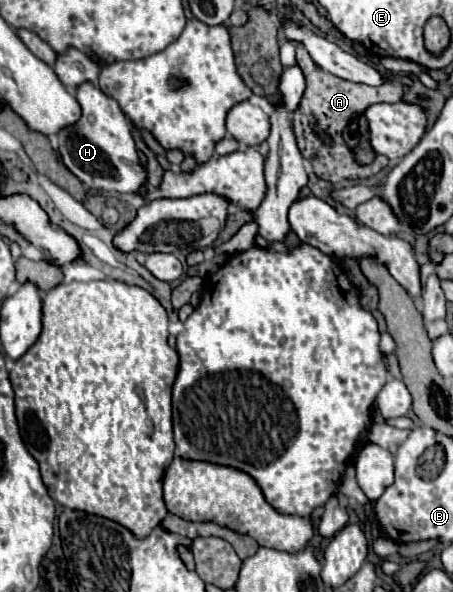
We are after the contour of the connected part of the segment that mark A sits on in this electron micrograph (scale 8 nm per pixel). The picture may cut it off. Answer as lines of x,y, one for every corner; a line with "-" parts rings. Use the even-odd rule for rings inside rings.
297,49
297,63
305,73
307,89
305,89
305,97
301,99
301,105
297,107
297,113
293,113
293,125
295,125
297,147
301,155
311,163
313,173
319,179
339,183
341,179
367,179
377,175
381,169
385,169
389,165
389,159
381,161
381,157
377,157
373,165
359,165
351,149
343,141
341,133
355,117
365,113
369,105
399,103
405,93
405,87
399,83
383,83
379,87
369,87
369,85
357,85
339,79
331,73
325,73
321,67
317,67
309,57
309,53
305,53
305,49

